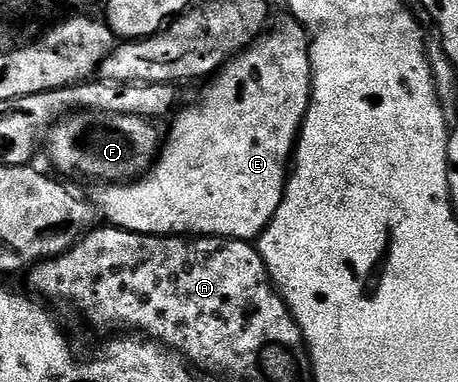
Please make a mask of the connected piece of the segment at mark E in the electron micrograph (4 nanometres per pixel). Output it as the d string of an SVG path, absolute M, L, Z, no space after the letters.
M297 22L282 24L279 28L271 27L269 31L258 37L253 44L250 44L234 56L227 60L213 76L209 77L206 89L198 96L195 104L190 104L187 108L177 109L174 121L170 124L170 133L165 133L164 143L161 145L158 159L150 167L150 171L145 176L125 184L103 183L94 193L88 196L91 204L94 205L97 215L102 216L107 225L115 228L123 228L125 232L135 232L145 236L185 236L187 238L197 238L200 236L221 236L223 240L244 240L247 242L257 241L262 235L262 231L272 222L276 210L286 193L286 182L288 179L288 165L294 155L294 149L298 142L298 134L302 131L302 123L306 117L306 111L310 105L310 42L303 25Z

